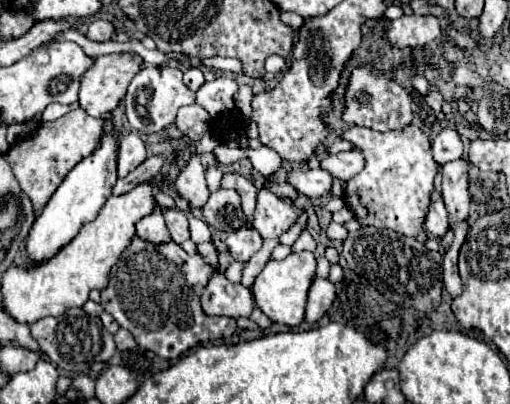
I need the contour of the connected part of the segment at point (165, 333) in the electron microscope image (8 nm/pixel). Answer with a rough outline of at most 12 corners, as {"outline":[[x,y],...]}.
{"outline":[[139,237],[111,269],[103,309],[137,345],[177,361],[231,337],[201,293],[213,267]]}

